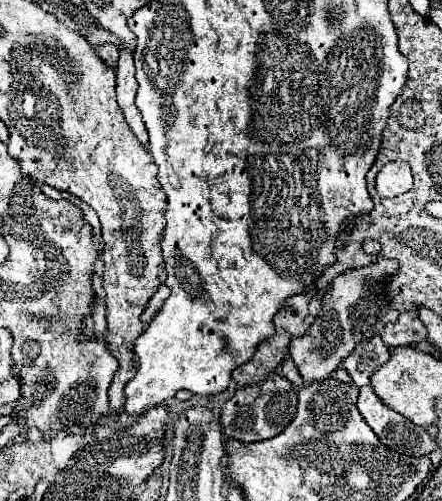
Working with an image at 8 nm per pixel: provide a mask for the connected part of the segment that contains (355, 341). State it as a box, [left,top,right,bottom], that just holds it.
[291,259,399,383]

